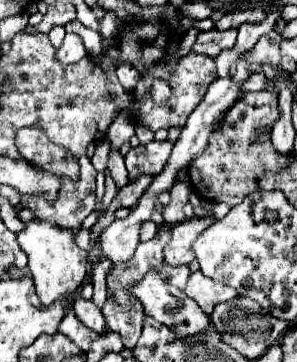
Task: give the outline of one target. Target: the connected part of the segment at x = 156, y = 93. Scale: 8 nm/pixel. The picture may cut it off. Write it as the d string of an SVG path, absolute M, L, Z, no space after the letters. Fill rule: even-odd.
M155 79L153 85L151 85L151 89L147 91L147 95L149 95L155 103L163 103L163 101L167 101L167 99L171 97L171 87L167 85L165 79Z

